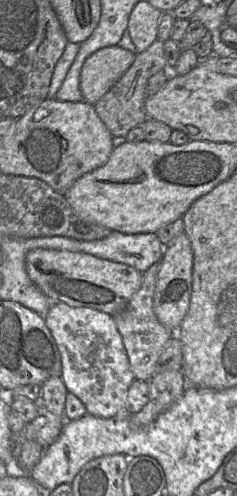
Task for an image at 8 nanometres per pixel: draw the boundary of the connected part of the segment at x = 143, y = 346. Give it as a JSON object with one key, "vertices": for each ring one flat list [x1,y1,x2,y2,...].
{"vertices":[[156,262,142,273,140,289,133,295,125,309,113,316,135,380,146,382,154,376,157,361,167,342,177,334,177,330,172,331,165,327,154,313,153,300,159,268,160,262]]}

